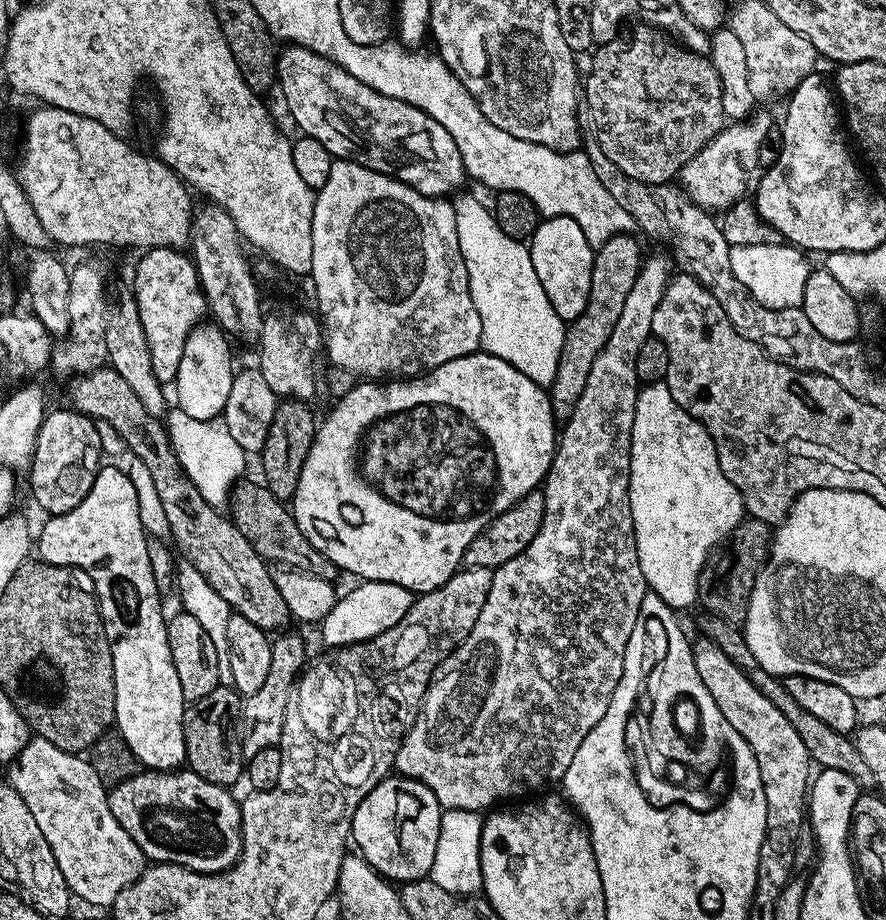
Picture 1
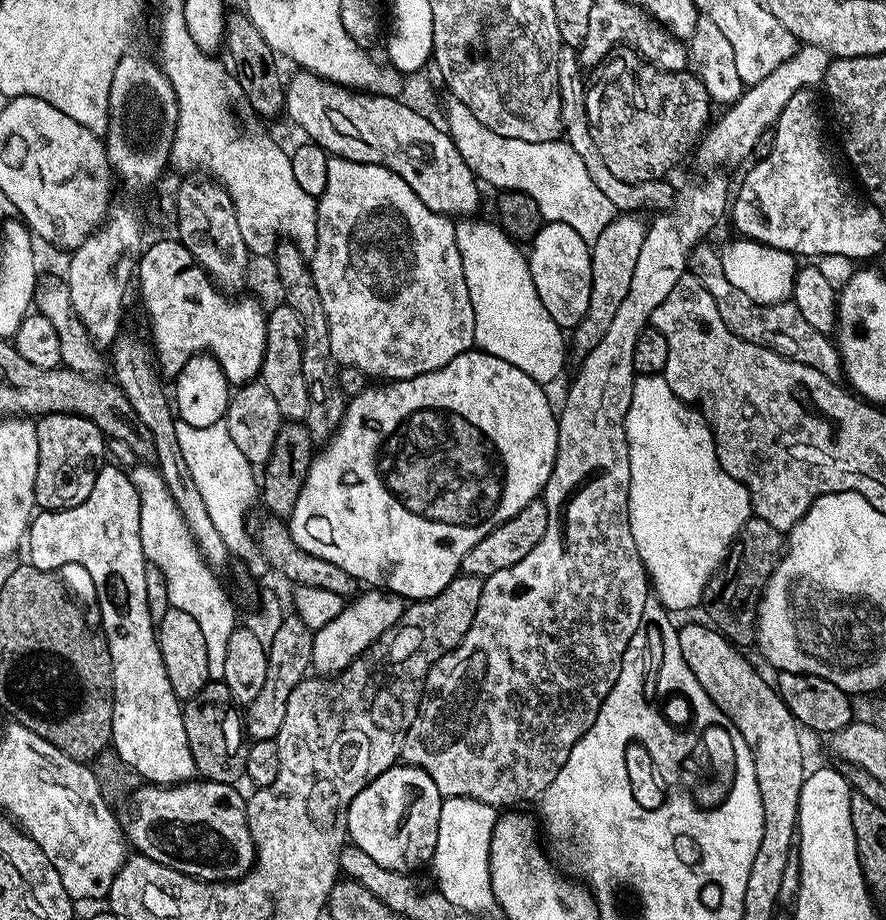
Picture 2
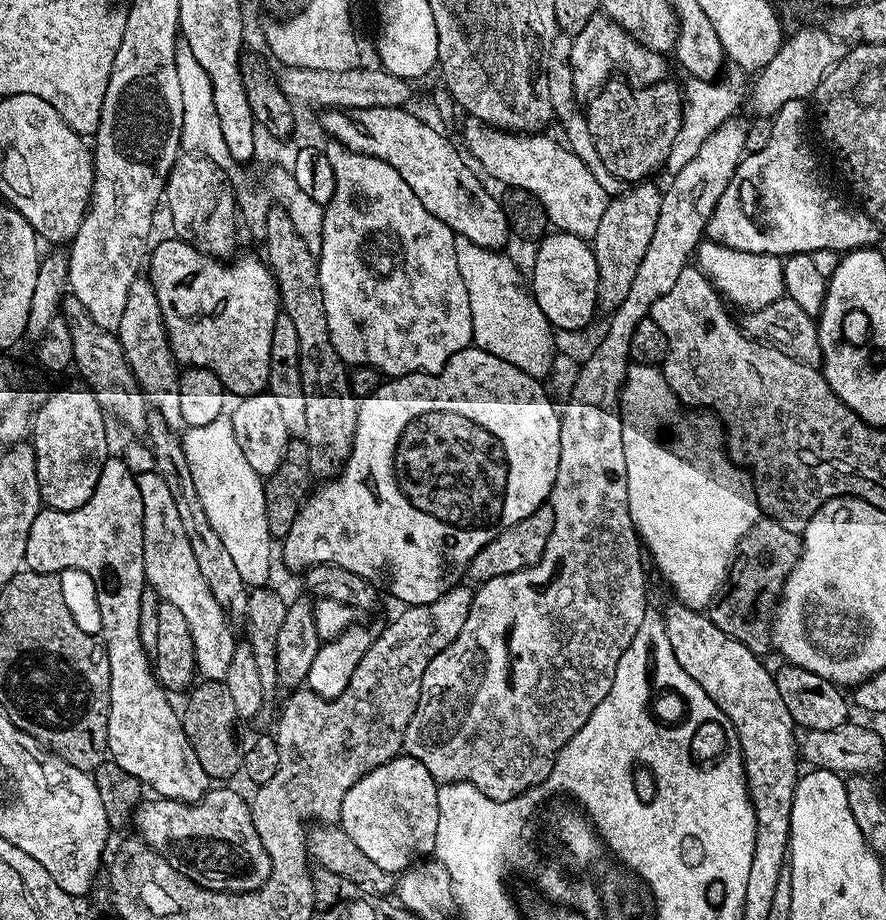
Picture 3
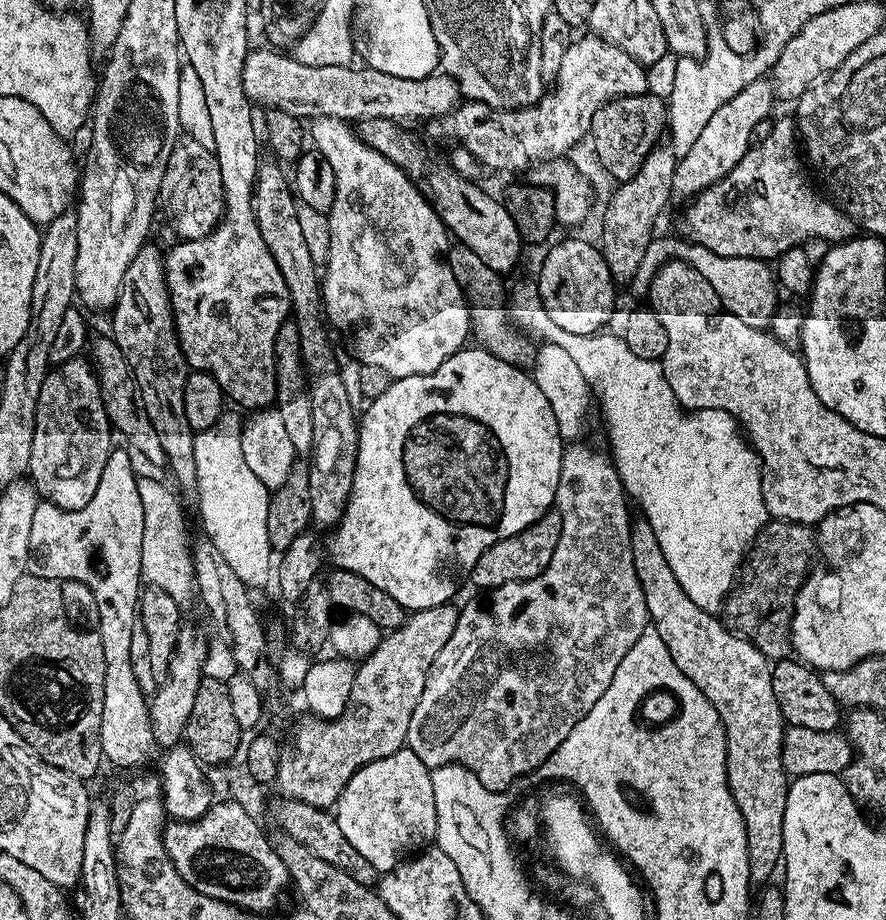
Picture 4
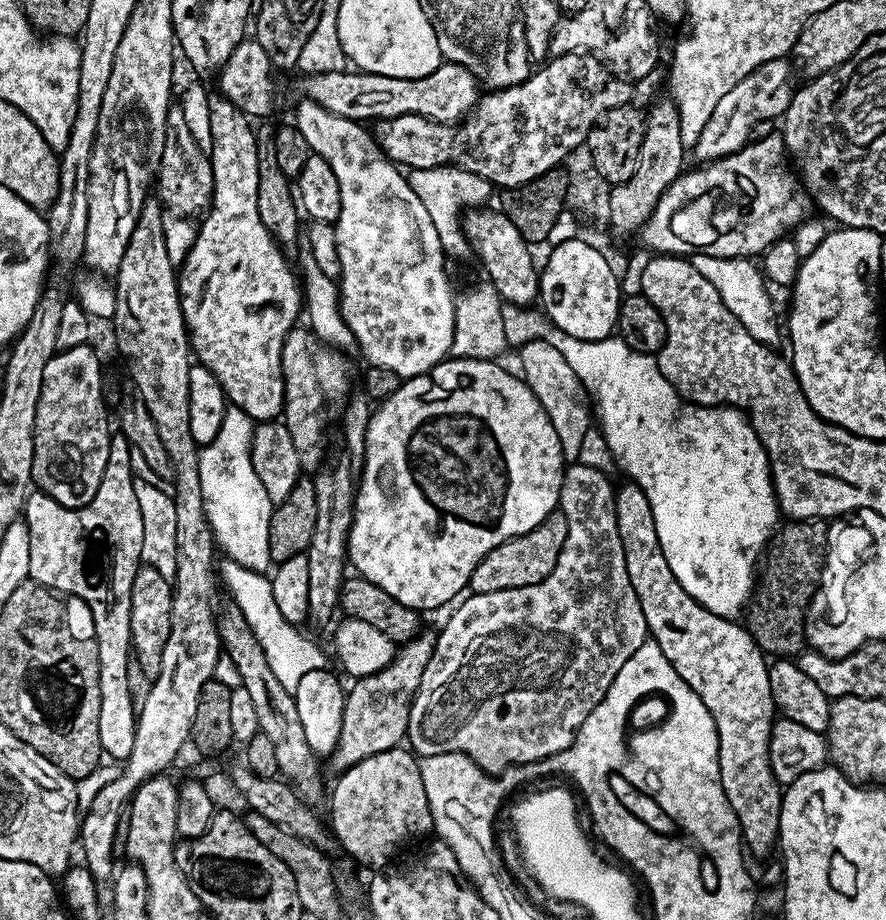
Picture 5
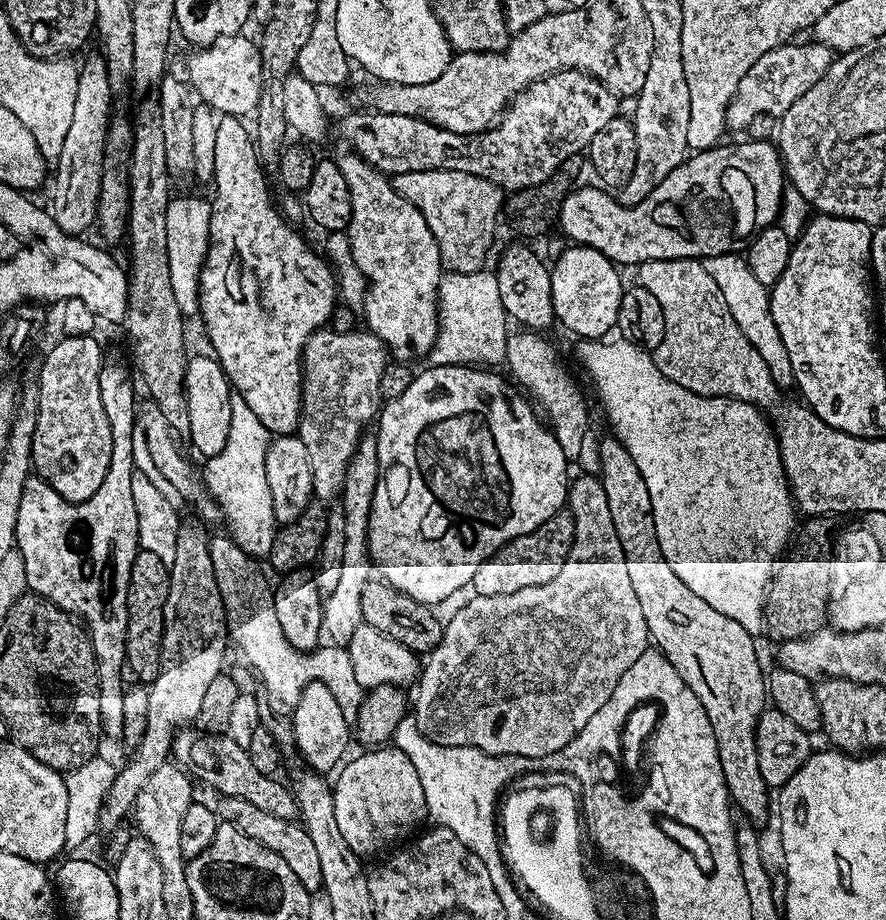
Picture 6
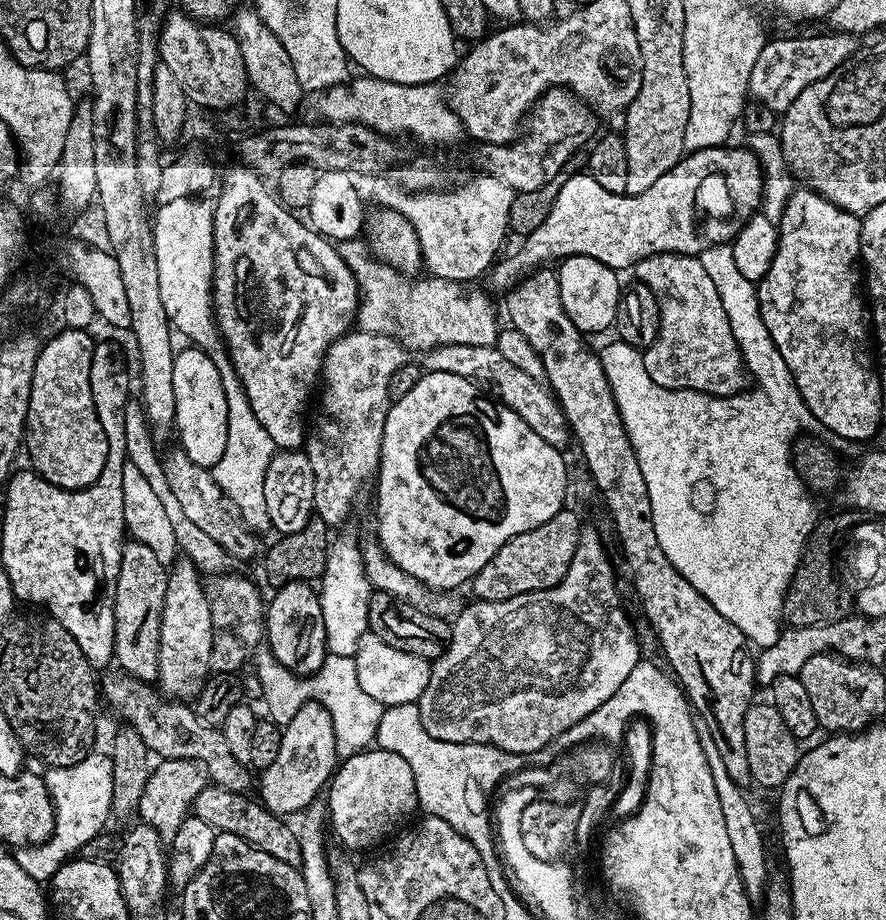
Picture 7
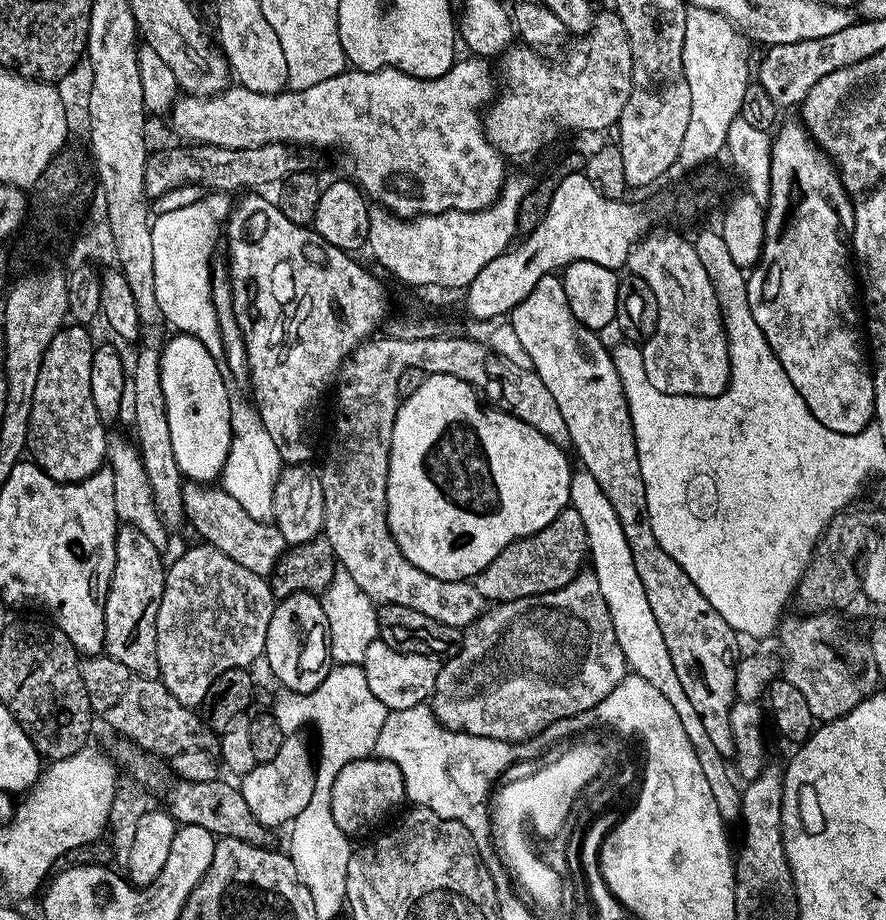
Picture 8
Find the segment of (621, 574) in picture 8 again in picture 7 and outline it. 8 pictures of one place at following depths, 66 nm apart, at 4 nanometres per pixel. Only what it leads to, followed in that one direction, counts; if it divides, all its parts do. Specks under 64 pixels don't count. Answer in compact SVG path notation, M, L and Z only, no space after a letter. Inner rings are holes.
M706 734L701 735L700 744L710 766L710 774L714 778L714 790L718 790L718 806L722 806L722 819L726 822L726 834L730 838L730 846L734 850L734 862L738 866L740 881L749 901L760 902L764 898L764 890L768 887L770 871L764 854L764 840L760 834L760 826L756 822L756 812L750 801L744 797L745 789L726 774L726 766L722 766L722 758L718 758L718 746Z

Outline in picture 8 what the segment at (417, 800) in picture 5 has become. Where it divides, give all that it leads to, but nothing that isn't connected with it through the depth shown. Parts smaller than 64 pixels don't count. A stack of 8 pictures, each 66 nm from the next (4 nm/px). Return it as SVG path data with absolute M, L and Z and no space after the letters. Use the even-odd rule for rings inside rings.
M365 758L355 760L342 770L338 770L338 778L334 778L332 791L332 809L334 822L338 822L338 830L342 830L350 838L356 838L359 832L367 830L371 824L384 820L400 803L405 803L404 779L402 770L389 760Z

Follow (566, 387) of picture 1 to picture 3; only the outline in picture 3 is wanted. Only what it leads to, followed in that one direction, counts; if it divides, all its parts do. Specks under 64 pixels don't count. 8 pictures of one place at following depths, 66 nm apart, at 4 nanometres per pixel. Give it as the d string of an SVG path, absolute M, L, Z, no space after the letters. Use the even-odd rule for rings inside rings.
M636 182L620 196L609 199L606 214L602 214L598 230L590 237L592 253L598 266L596 307L601 313L616 312L618 306L626 302L626 294L630 294L634 274L638 274L638 266L642 266L642 258L646 255L646 246L650 246L650 238L654 238L661 195L661 189L656 189L652 182Z

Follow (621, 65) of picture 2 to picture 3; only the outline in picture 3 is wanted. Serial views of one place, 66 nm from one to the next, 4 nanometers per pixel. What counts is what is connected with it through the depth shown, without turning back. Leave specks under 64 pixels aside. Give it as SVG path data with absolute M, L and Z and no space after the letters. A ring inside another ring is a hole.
M613 78L587 101L586 115L598 154L601 155L610 173L625 182L647 181L659 168L663 169L668 163L674 138L678 138L678 130L684 121L684 97L681 85L671 84L670 81L671 79L665 78L658 84L637 87L637 92L632 93L619 78Z

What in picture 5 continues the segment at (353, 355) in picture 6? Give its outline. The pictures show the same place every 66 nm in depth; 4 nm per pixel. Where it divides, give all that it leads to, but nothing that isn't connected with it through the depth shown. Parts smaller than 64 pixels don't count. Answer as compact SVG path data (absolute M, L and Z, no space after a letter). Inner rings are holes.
M304 326L292 328L284 339L282 346L282 378L284 379L282 422L286 426L286 430L290 430L294 450L298 450L300 467L308 474L315 473L326 460L326 457L324 458L324 431L328 428L328 416L324 413L324 407L327 404L343 405L350 392L350 387L348 388L348 364L344 358L346 356L343 351L324 344L315 333Z

